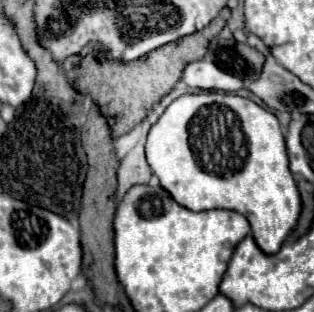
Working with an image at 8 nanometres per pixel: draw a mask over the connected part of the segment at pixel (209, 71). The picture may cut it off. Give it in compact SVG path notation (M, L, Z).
M208 60L190 62L182 72L182 82L186 86L200 90L222 90L222 92L234 92L244 86L240 78L222 72L214 62Z

